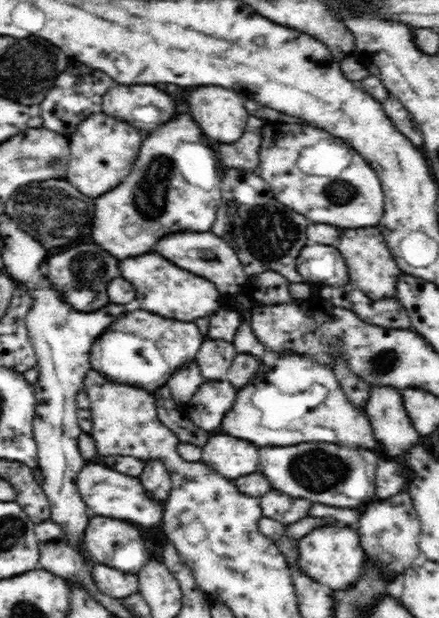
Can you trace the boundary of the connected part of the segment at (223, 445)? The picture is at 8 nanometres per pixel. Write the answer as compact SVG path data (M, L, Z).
M228 434L212 436L202 448L202 462L232 480L258 470L258 446Z

